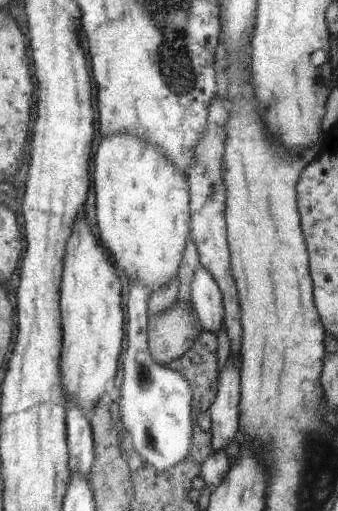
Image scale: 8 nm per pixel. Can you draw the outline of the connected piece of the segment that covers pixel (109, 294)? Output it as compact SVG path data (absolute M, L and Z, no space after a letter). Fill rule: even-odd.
M78 218L76 224L72 226L72 238L68 238L67 249L66 252L64 252L64 378L68 378L68 398L66 398L66 407L72 402L72 404L80 406L80 410L82 410L84 414L88 414L92 410L94 404L100 404L98 400L100 400L102 396L106 396L106 394L104 394L106 384L112 382L112 380L116 378L114 374L116 374L116 370L118 370L118 356L120 356L120 350L122 350L122 340L124 340L122 282L118 280L118 276L116 276L116 272L114 272L114 268L112 268L112 264L110 264L106 252L102 250L100 242L98 242L96 236L92 234L88 220L86 220L86 218Z

